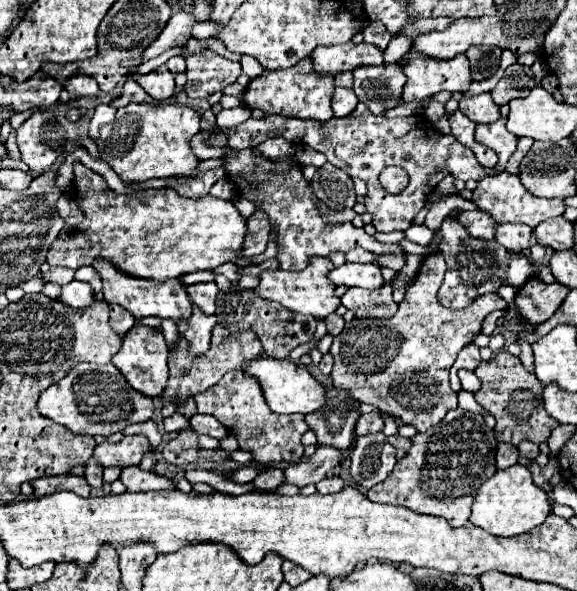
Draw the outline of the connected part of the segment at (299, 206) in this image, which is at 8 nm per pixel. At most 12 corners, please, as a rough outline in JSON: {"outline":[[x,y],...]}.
{"outline":[[250,149],[228,151],[236,193],[278,229],[282,269],[312,255],[406,257],[352,223],[326,223],[294,159],[276,163]]}

